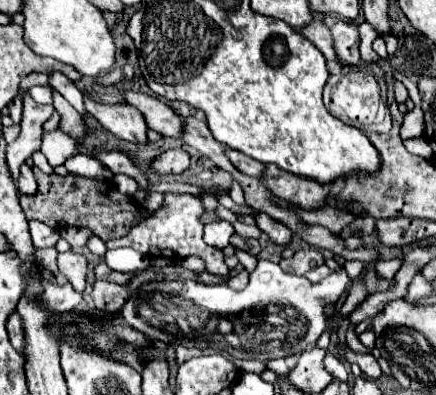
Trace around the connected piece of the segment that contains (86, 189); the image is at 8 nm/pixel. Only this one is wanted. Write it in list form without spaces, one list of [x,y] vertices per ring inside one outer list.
[[[37,171],[35,179],[39,189],[35,195],[19,195],[21,209],[29,221],[31,219],[43,221],[55,231],[63,231],[67,227],[85,227],[85,229],[91,229],[103,241],[111,241],[111,239],[119,239],[127,235],[131,227],[139,225],[143,219],[155,213],[155,211],[145,211],[129,195],[119,193],[113,181],[99,181],[99,179],[83,177],[77,173],[47,175],[43,171]]]

